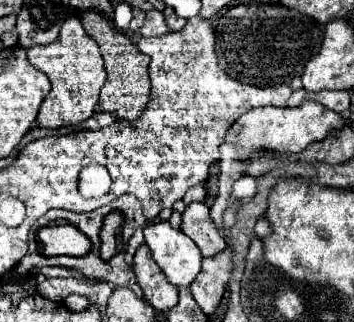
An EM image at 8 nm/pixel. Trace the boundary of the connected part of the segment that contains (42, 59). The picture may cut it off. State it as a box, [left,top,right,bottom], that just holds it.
[28,17,106,129]

